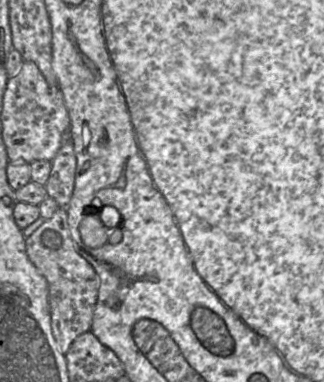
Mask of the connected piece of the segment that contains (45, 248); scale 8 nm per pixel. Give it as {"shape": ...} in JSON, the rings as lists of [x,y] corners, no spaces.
{"shape":[[[59,208],[26,238],[25,245],[28,258],[47,280],[51,329],[59,351],[65,356],[73,341],[91,330],[99,277],[92,265],[76,250],[70,235],[66,208]]]}

